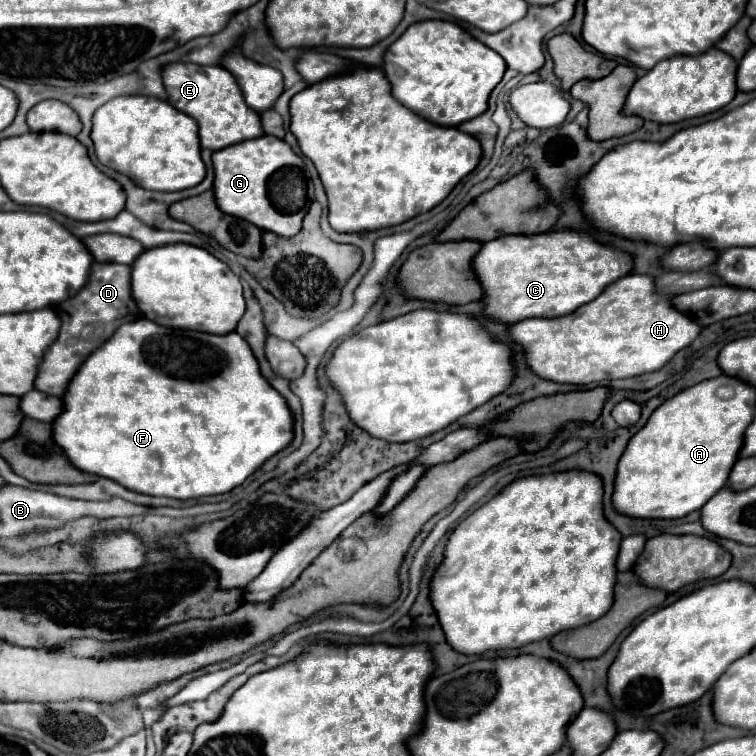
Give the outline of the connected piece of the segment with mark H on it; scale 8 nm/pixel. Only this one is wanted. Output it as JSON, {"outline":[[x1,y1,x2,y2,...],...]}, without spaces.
{"outline":[[629,274,615,284,607,286,601,296,593,302,583,304,575,312,559,318,527,318,511,326,511,336,525,348,527,364,531,370,553,382,567,384,589,384,615,378,631,378,643,372,639,370,661,370,679,350,687,348,699,334,699,326,691,316,683,314,673,306,673,296,657,296,653,292,653,276,649,274]]}

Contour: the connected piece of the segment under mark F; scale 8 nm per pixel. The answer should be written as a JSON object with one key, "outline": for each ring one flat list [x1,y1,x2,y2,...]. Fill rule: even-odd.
{"outline":[[141,318,133,324,121,326,115,336,111,336,97,352,89,356,89,360,79,368,77,376,69,382,69,392,63,398,65,412,55,420,53,436,55,442,67,452,73,466,77,466,83,472,103,476,117,480,121,486,149,494,149,496,167,496,177,500,191,500,191,498,203,498,203,496,215,496,225,494,233,490,235,486,243,484,247,476,251,476,255,470,259,470,271,456,281,452,293,442,293,414,285,402,285,398,261,376,257,358,253,352,249,352,249,344,237,336,237,332,231,332,227,336,215,336,205,332,191,332,191,330,173,330,159,326,147,318]]}

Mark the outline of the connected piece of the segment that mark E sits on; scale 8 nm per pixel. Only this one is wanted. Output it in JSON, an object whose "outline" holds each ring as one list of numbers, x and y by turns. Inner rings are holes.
{"outline":[[173,62,163,68,163,84,169,96,169,104,175,106,179,112,195,118,195,122,199,124,201,148,209,148,215,152,265,134,259,114,245,104,245,98,233,74,221,66]]}

